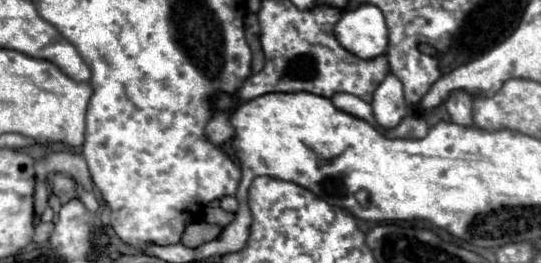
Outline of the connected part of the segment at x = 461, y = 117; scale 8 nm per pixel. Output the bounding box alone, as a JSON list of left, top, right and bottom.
[445,90,473,126]

